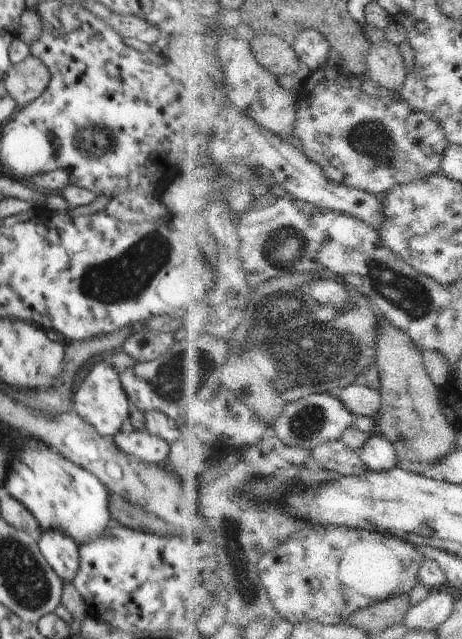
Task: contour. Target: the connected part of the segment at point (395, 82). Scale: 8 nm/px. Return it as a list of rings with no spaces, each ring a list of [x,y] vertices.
[[[384,38],[373,43],[367,68],[366,78],[398,92],[404,88],[410,74],[399,44]]]

